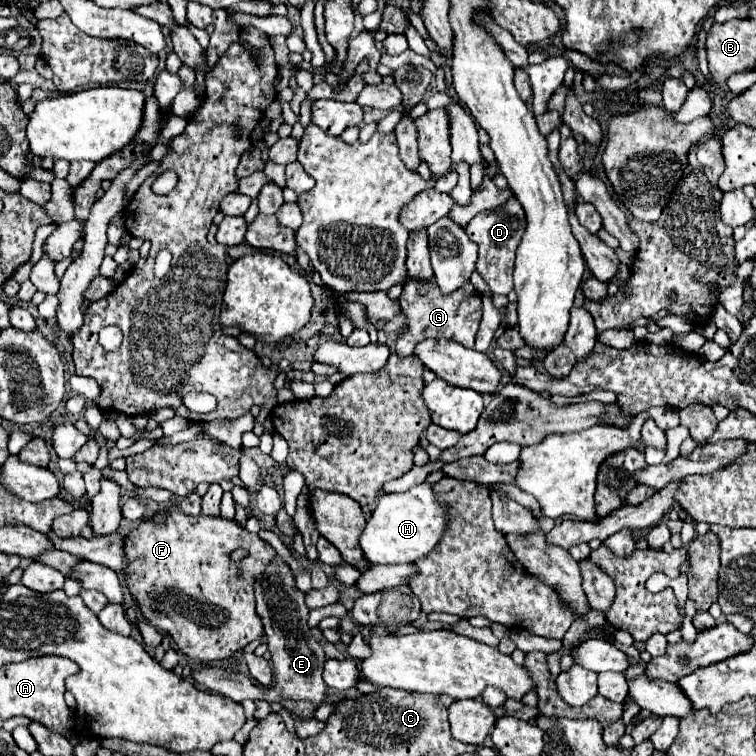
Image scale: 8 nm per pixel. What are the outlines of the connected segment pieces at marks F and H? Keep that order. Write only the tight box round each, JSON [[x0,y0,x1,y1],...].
[[126,506,276,660],[360,482,450,564]]

